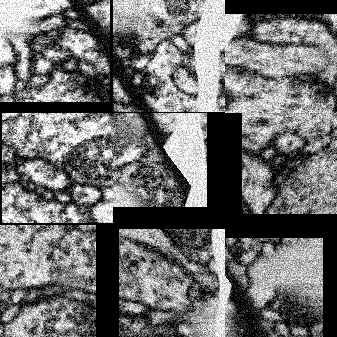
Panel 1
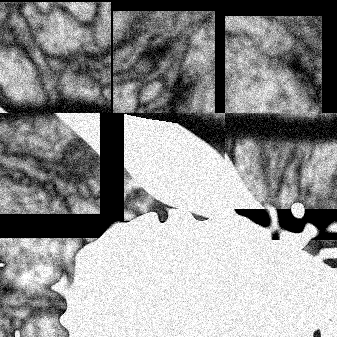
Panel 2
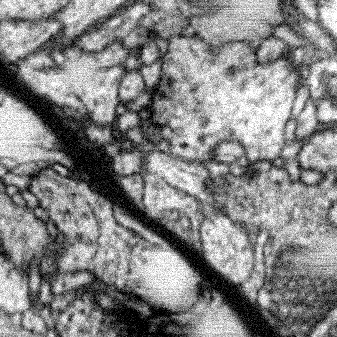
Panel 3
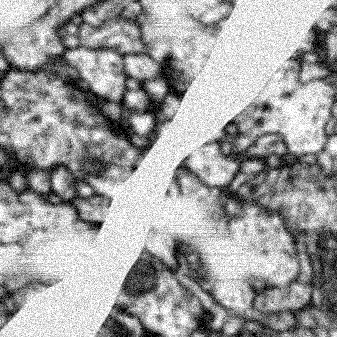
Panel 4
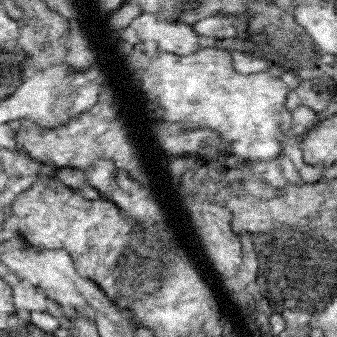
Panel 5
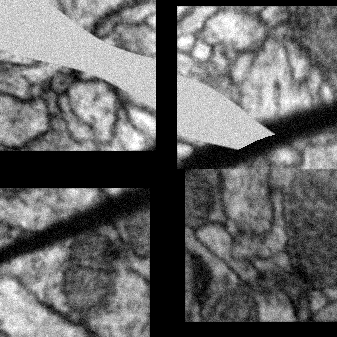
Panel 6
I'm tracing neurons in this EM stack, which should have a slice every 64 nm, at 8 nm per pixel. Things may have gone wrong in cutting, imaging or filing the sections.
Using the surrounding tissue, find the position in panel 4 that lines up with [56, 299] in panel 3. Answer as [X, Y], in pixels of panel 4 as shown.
[6, 282]

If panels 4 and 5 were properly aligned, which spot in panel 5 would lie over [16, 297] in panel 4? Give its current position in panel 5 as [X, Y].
[69, 322]

